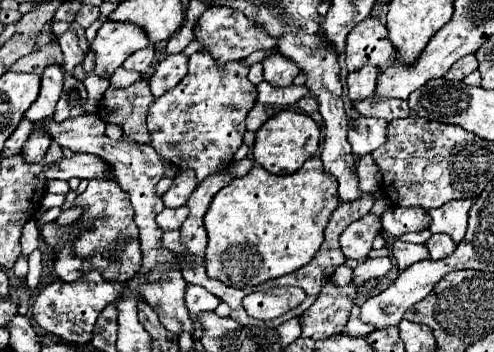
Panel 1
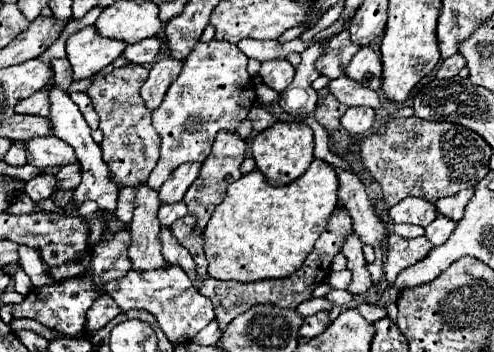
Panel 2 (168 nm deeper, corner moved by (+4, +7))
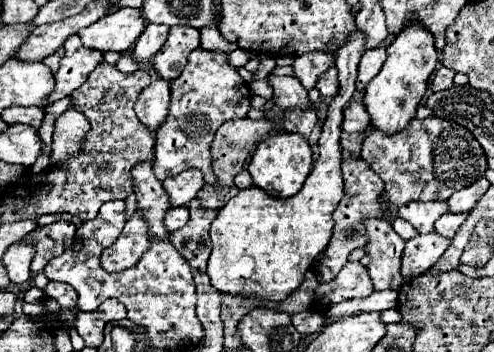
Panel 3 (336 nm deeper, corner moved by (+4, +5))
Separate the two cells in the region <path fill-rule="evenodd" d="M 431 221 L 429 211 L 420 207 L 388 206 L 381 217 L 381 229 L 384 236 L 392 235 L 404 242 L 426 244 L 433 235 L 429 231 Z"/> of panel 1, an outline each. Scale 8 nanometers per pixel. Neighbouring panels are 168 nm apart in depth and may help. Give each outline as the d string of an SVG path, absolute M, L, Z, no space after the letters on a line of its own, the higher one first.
M388 206L383 217L381 217L381 229L384 236L392 235L399 238L406 233L429 229L431 221L429 211L420 207Z
M429 229L419 232L410 232L400 236L401 241L413 243L413 244L426 244L426 241L432 236L432 232Z

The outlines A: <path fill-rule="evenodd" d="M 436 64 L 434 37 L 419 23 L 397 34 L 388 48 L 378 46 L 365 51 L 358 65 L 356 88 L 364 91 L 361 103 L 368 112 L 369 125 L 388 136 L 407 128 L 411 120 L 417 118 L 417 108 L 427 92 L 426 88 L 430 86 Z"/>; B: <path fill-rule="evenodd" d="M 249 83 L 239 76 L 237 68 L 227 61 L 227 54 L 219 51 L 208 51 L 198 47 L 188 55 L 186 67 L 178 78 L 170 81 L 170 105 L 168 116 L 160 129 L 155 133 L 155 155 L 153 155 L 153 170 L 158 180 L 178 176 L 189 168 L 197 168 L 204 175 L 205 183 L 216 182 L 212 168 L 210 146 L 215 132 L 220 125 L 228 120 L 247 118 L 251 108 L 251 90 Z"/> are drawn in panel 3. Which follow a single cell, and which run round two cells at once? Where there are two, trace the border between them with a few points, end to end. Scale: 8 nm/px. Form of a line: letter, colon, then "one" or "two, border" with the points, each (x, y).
A: two, border (387, 48), (386, 57), (379, 71), (365, 86), (364, 91)
B: one

